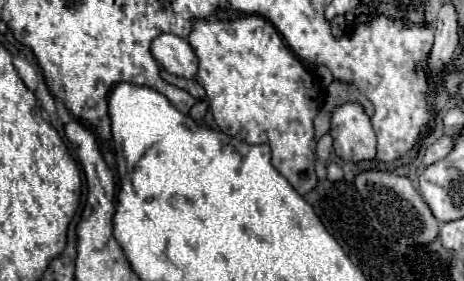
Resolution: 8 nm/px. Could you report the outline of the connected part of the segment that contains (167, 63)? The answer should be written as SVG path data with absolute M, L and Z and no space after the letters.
M160 34L152 42L152 56L160 68L168 70L174 76L194 78L198 70L198 60L190 44L176 34Z

